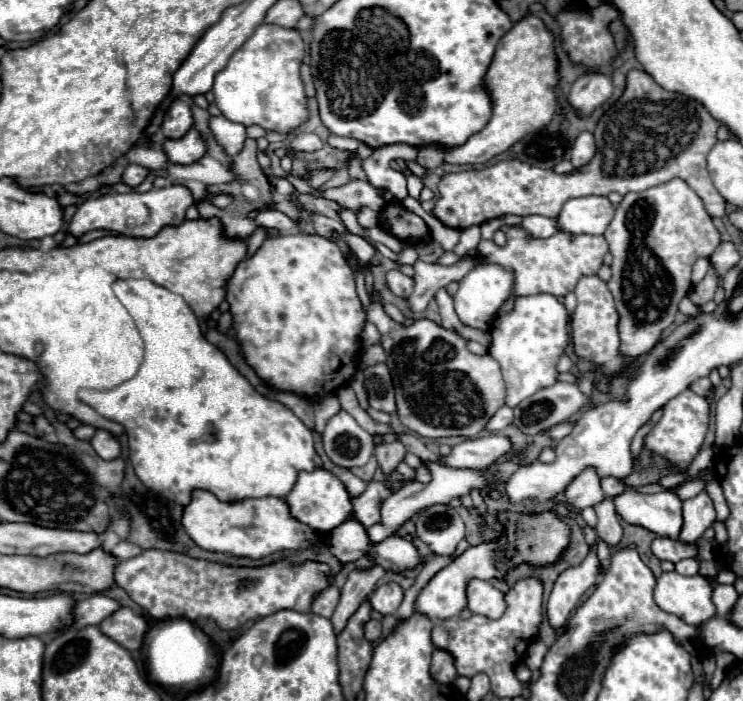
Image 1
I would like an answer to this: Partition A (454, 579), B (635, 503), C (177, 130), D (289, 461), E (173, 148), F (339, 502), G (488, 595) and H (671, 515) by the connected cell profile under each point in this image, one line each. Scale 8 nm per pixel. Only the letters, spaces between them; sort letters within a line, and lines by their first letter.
A
B H
C
D
E
F
G

